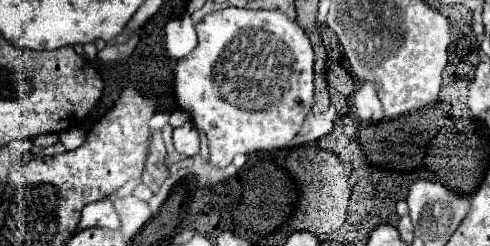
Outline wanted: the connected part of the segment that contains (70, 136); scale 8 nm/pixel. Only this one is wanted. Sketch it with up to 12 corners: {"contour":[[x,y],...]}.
{"contour":[[83,129],[59,133],[65,149],[77,149],[85,141]]}

